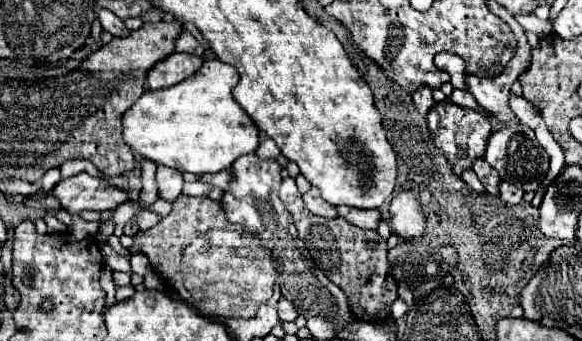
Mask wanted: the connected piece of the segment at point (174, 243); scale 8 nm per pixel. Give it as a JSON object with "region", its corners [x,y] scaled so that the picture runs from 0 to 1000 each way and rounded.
{"region":[[[309,572],[299,595],[296,595],[296,619],[292,630],[285,630],[271,660],[265,660],[254,677],[237,677],[230,689],[230,713],[220,724],[223,742],[247,742],[261,777],[261,789],[285,824],[292,830],[292,842],[299,842],[306,853],[306,865],[326,889],[326,859],[316,848],[313,836],[313,812],[309,812],[309,760],[313,742],[320,730],[320,718],[326,718],[326,707],[347,683],[354,683],[357,672],[395,672],[392,666],[392,642],[381,619],[381,607],[375,601],[375,589],[361,589],[357,578],[320,578]]]}

